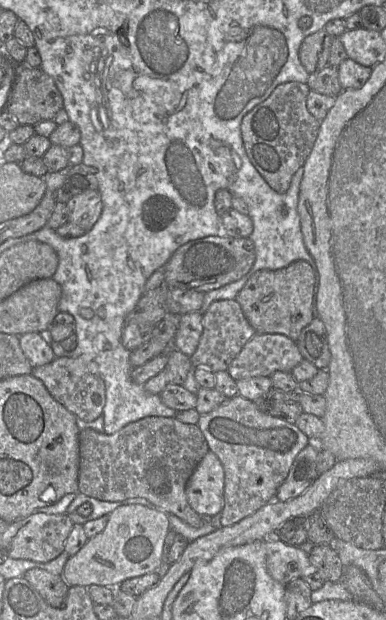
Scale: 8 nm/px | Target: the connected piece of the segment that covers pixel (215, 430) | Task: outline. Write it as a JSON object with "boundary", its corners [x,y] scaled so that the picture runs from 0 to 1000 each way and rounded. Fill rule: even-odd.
{"boundary":[[[622,637],[585,644],[552,663],[521,669],[510,685],[536,711],[541,726],[565,737],[580,756],[580,816],[570,837],[575,850],[622,842],[705,806],[715,806],[718,790],[744,771],[769,734],[803,716],[803,706],[764,684],[679,665],[661,648]]]}

